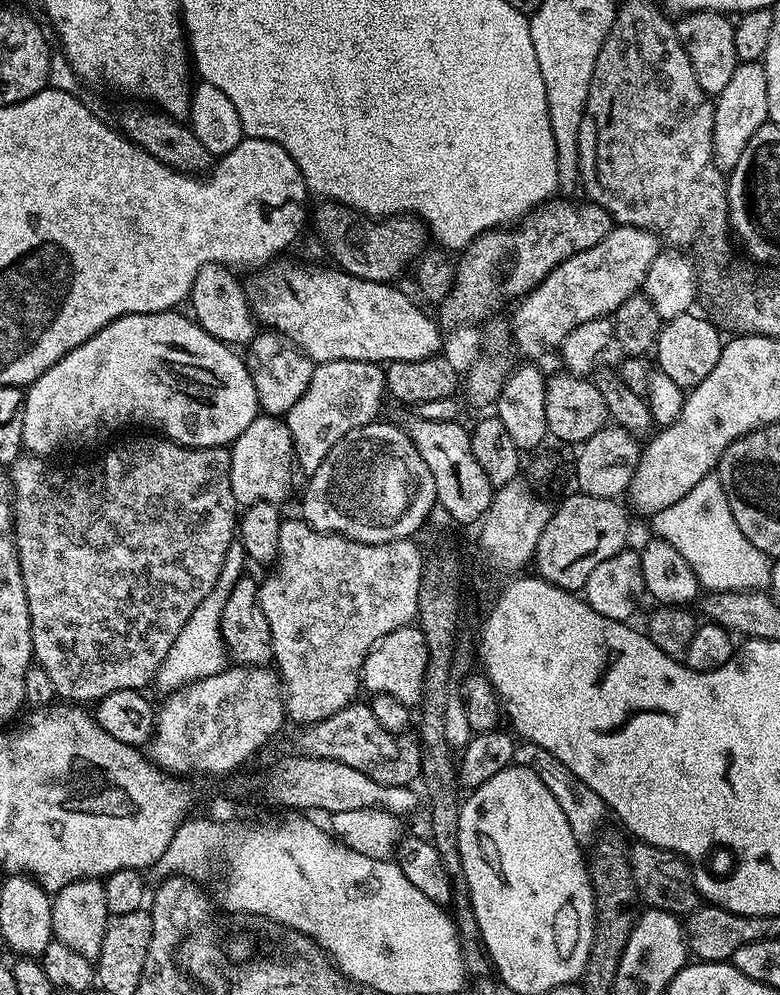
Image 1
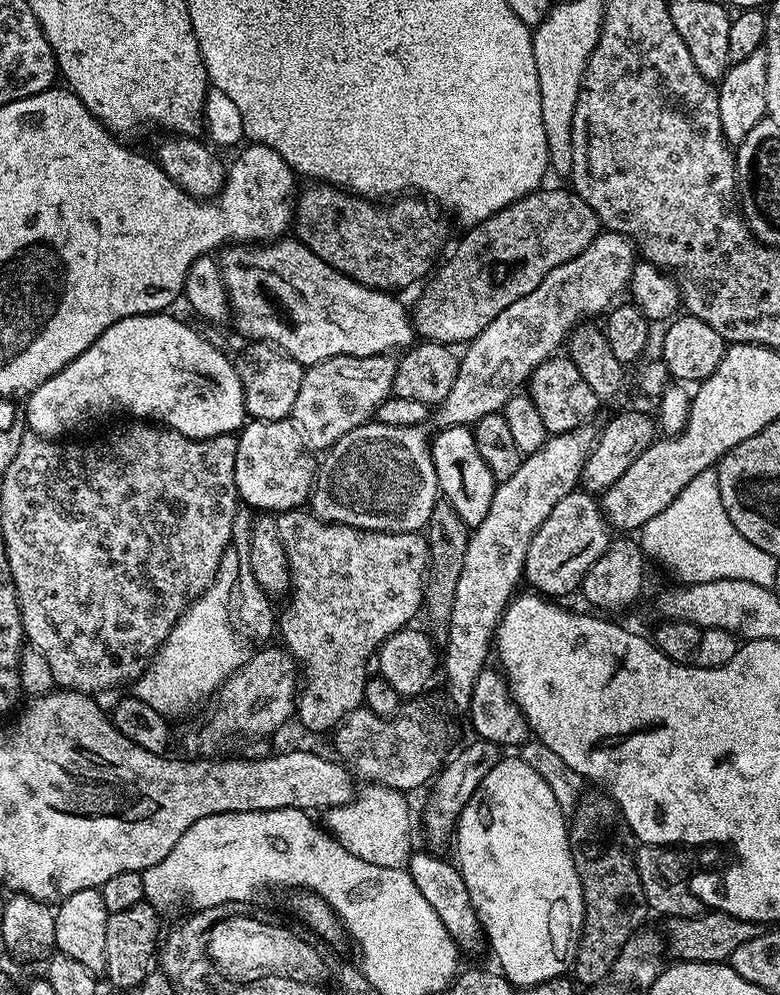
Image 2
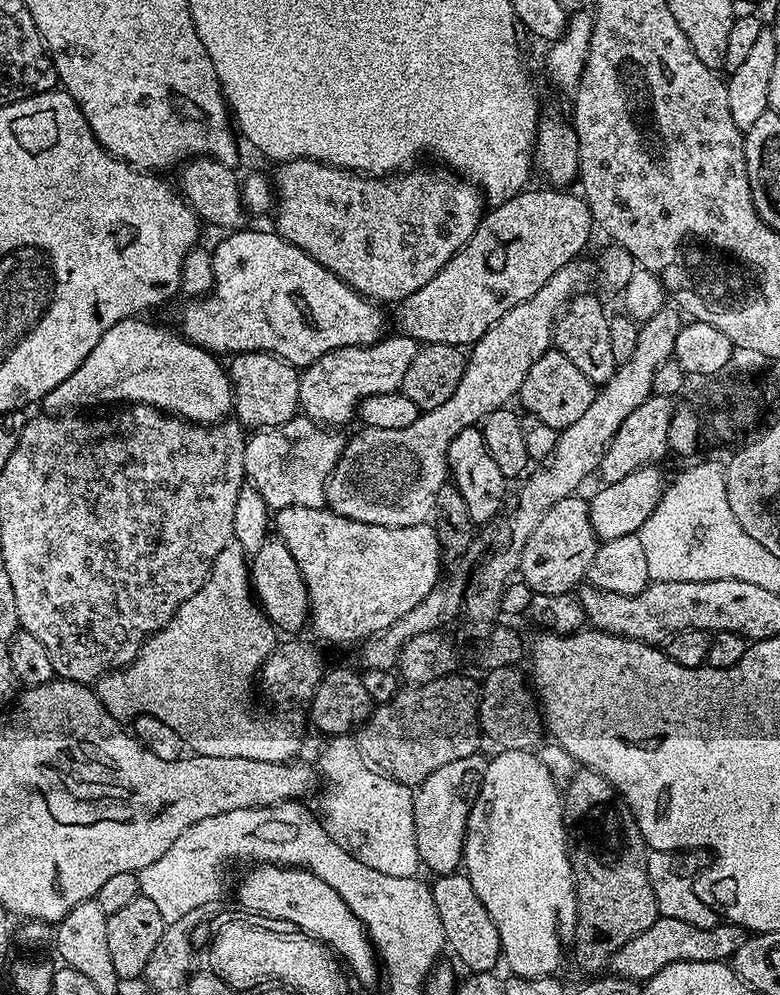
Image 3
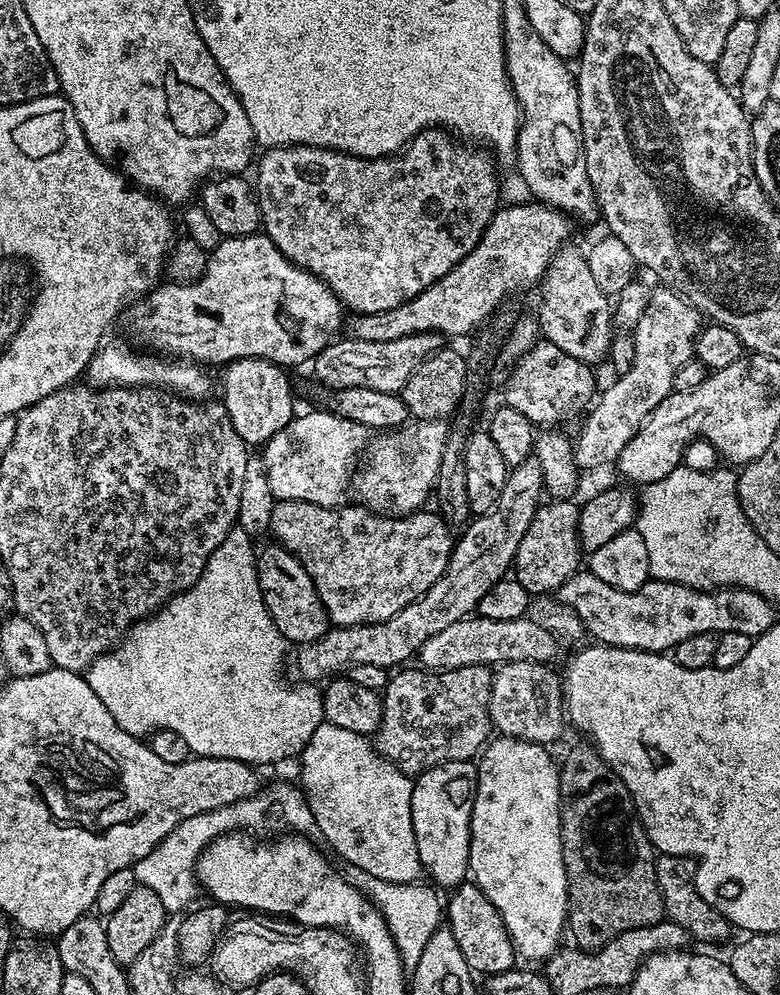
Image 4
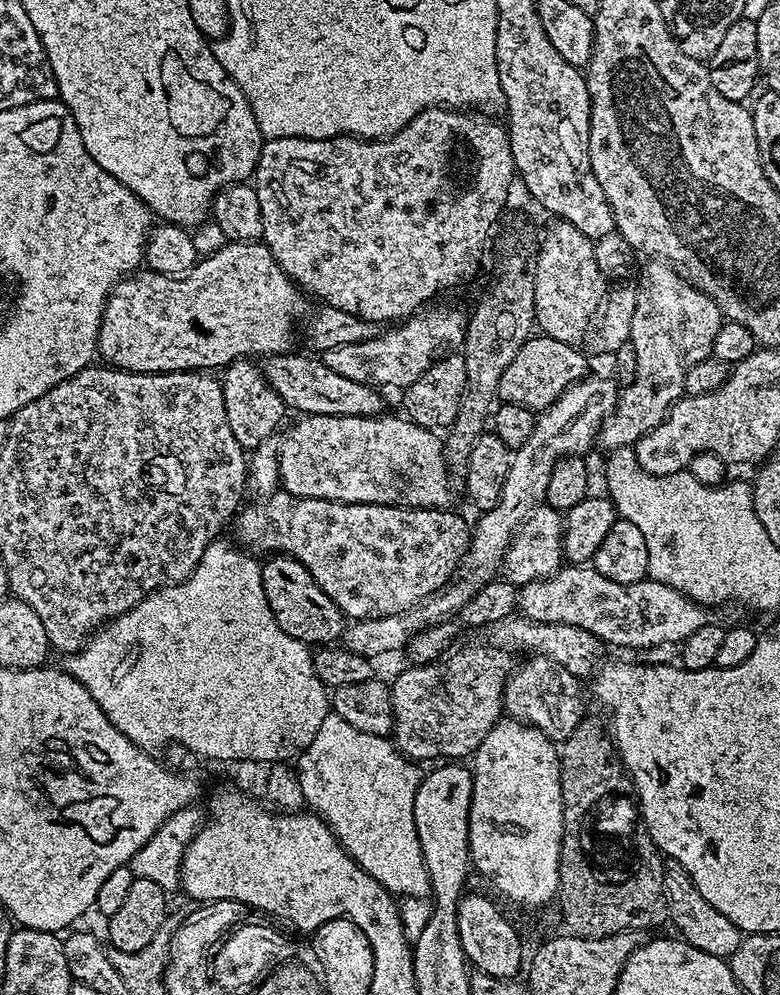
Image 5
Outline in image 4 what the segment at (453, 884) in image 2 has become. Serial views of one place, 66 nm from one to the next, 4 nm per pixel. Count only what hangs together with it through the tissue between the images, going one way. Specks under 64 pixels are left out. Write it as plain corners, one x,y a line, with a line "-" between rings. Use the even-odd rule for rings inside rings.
465,882
451,893
446,900
446,927
454,934
462,958
472,967
473,973
484,972
485,977
510,970
518,960
516,948
512,944
510,934
498,914
498,910
482,894
482,890
474,882

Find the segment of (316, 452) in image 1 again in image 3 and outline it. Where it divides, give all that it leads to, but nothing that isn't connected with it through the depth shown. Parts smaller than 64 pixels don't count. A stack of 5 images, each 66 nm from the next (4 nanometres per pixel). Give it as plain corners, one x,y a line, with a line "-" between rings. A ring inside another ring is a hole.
388,334
374,344
355,348
339,348
322,354
314,363
300,372
299,411
321,426
340,426
353,419
361,400
374,394
386,394
399,389
406,369
414,362
421,345
414,338

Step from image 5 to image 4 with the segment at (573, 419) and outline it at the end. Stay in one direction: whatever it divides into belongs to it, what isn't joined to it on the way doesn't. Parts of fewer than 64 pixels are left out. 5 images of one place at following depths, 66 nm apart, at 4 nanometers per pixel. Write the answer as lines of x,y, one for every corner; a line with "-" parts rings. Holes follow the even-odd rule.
529,458
516,468
511,469
506,478
506,486
502,486
502,494
498,498
496,505
484,516
476,516
469,519
466,527
461,531
465,532
461,536
459,533
458,539
452,545
452,553
442,578
438,578
438,582
434,582
434,586
430,586
430,590
426,590
426,594
422,594
414,602
410,602
410,606
398,610
398,614
394,614
389,620
383,620
377,624
332,626
329,627
328,633
324,636
308,638
303,642
297,643
300,645
297,648
295,645
294,651
290,656
291,671
293,668
300,675
297,677
301,681
321,682
320,680
325,679
324,681
327,681
343,670
353,668
358,664
362,666
382,666
392,670
408,662
403,662
403,660
408,660
411,656
413,659
419,653
421,646
426,642
426,638
434,638
434,634
438,634
441,630
446,630
446,626
454,626
454,622
467,620
469,616
479,609
484,595
499,580
503,580
509,575
518,554
518,546
522,542
526,530
530,530
536,509
542,503
543,492
544,475
540,472
539,462
534,458

